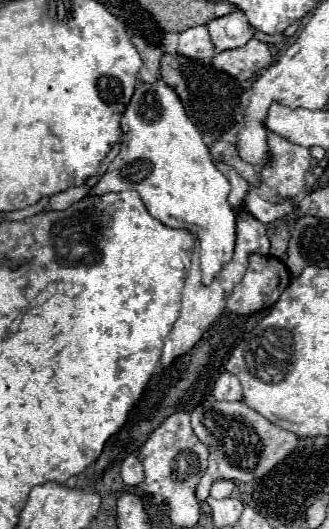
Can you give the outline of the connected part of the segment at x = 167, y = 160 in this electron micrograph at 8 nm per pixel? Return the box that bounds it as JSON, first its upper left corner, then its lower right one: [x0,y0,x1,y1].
[45,80,237,286]

